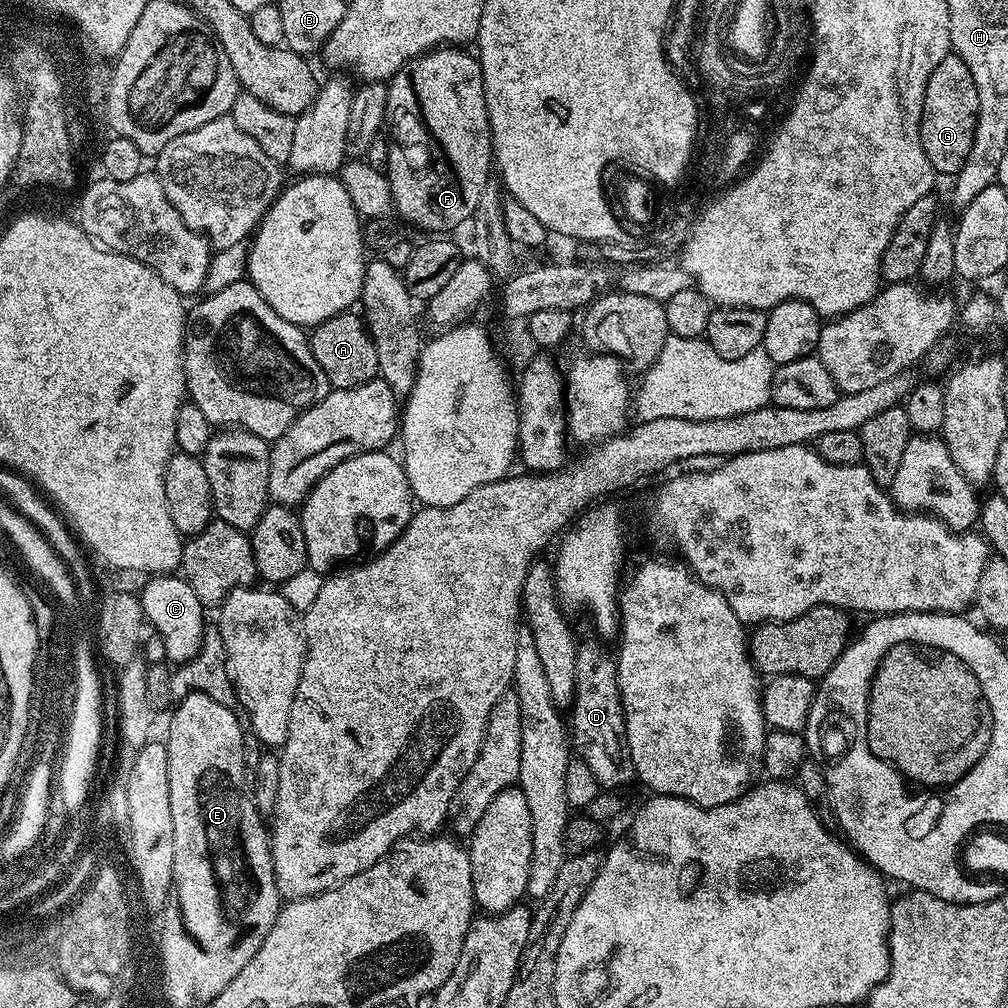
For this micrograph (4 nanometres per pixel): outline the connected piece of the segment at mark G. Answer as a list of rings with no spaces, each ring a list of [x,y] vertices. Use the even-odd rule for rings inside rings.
[[[955,54],[942,58],[934,74],[930,74],[930,82],[926,82],[924,113],[920,123],[922,150],[926,150],[926,158],[930,158],[930,166],[937,174],[955,174],[962,170],[966,154],[970,154],[970,146],[974,146],[977,114],[978,90],[974,86],[974,78],[970,78],[966,62]]]

